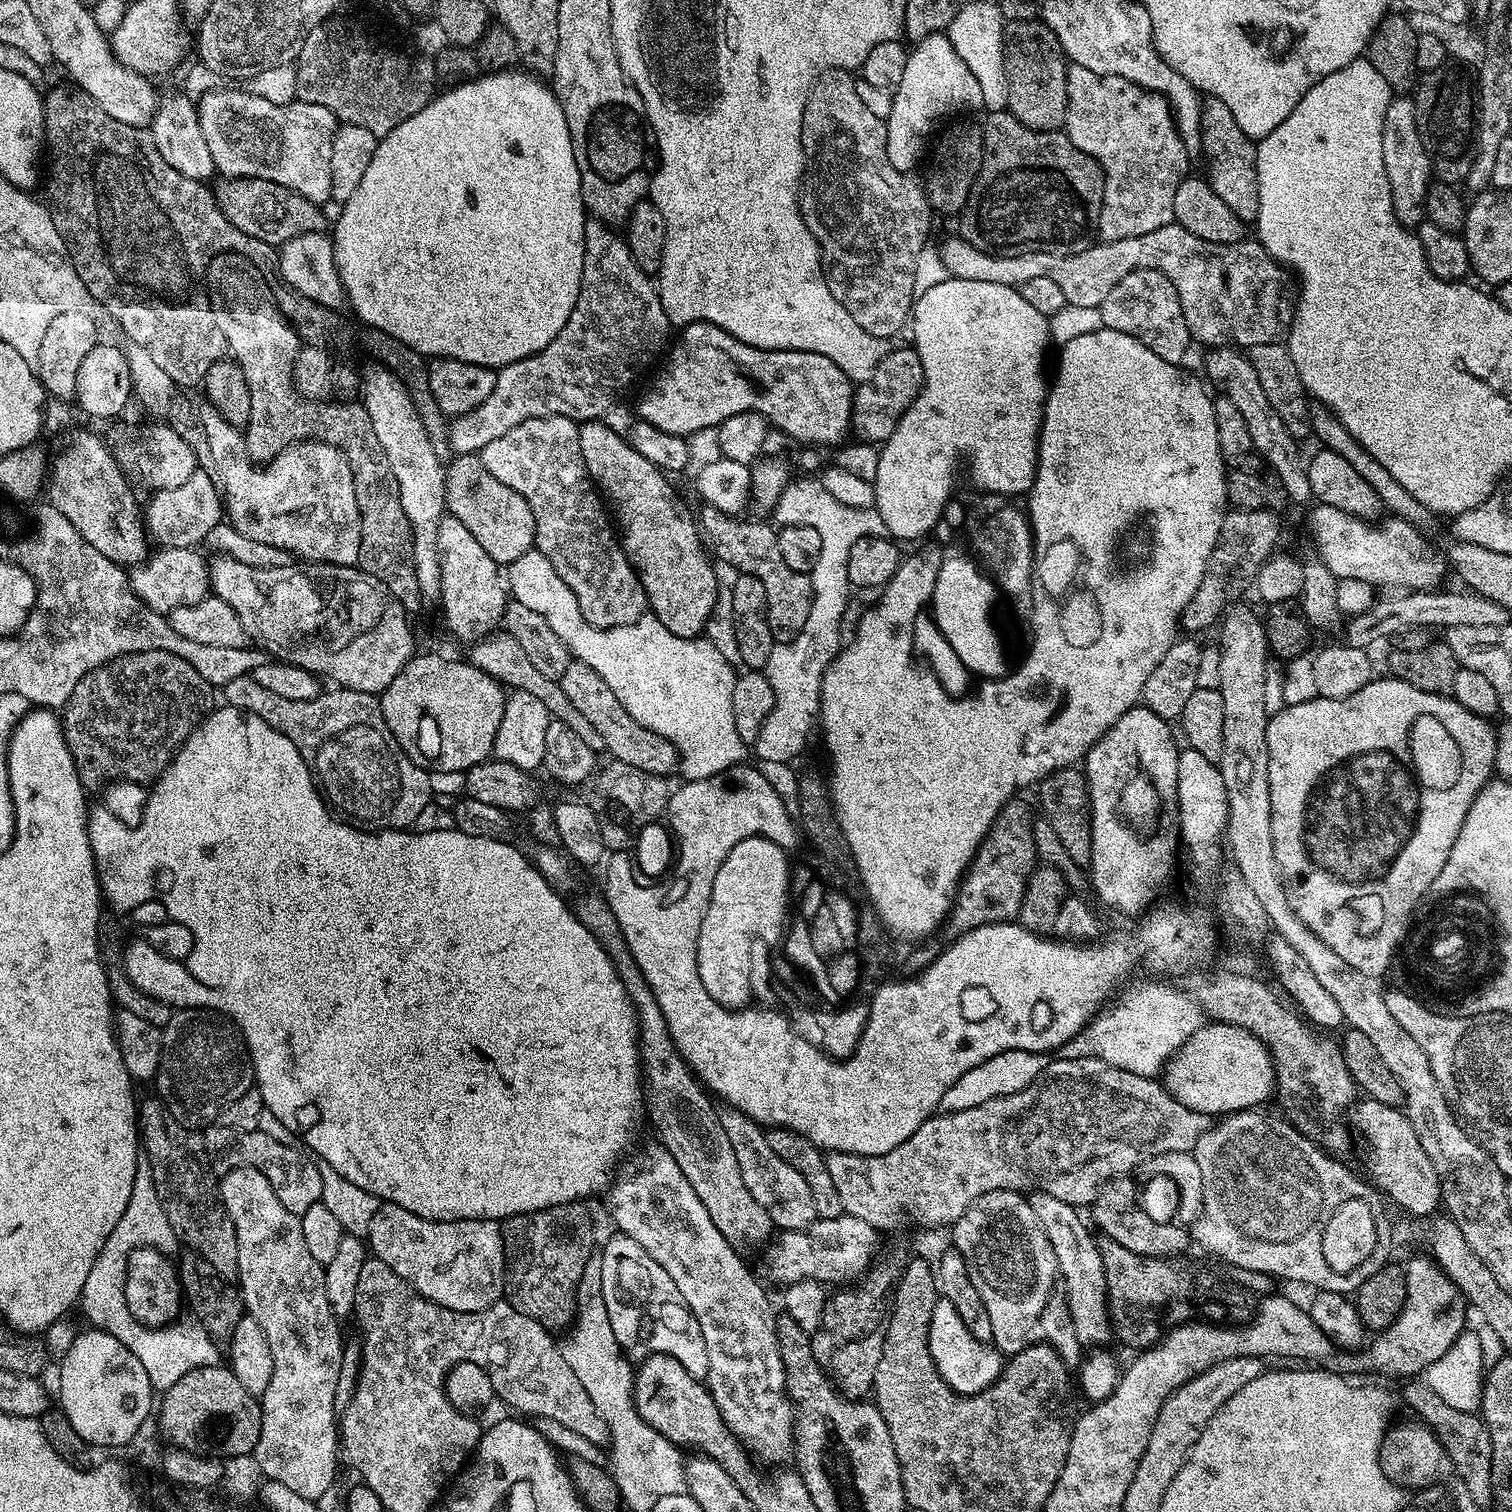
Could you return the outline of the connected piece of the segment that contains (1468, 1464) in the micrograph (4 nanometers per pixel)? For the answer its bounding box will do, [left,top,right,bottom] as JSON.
[1404,1382,1495,1510]

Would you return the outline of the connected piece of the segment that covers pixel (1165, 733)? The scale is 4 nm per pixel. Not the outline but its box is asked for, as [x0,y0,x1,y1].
[1083,706,1181,794]

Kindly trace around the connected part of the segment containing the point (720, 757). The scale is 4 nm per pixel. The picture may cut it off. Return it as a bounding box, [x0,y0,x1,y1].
[506,550,750,781]

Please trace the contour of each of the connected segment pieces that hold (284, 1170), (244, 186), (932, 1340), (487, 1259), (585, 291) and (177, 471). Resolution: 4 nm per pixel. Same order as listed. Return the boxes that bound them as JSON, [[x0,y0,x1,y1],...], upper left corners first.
[[202,1122,323,1214],[214,176,325,246],[928,1298,1006,1396],[366,1203,506,1312],[449,228,672,454],[114,422,198,490]]

